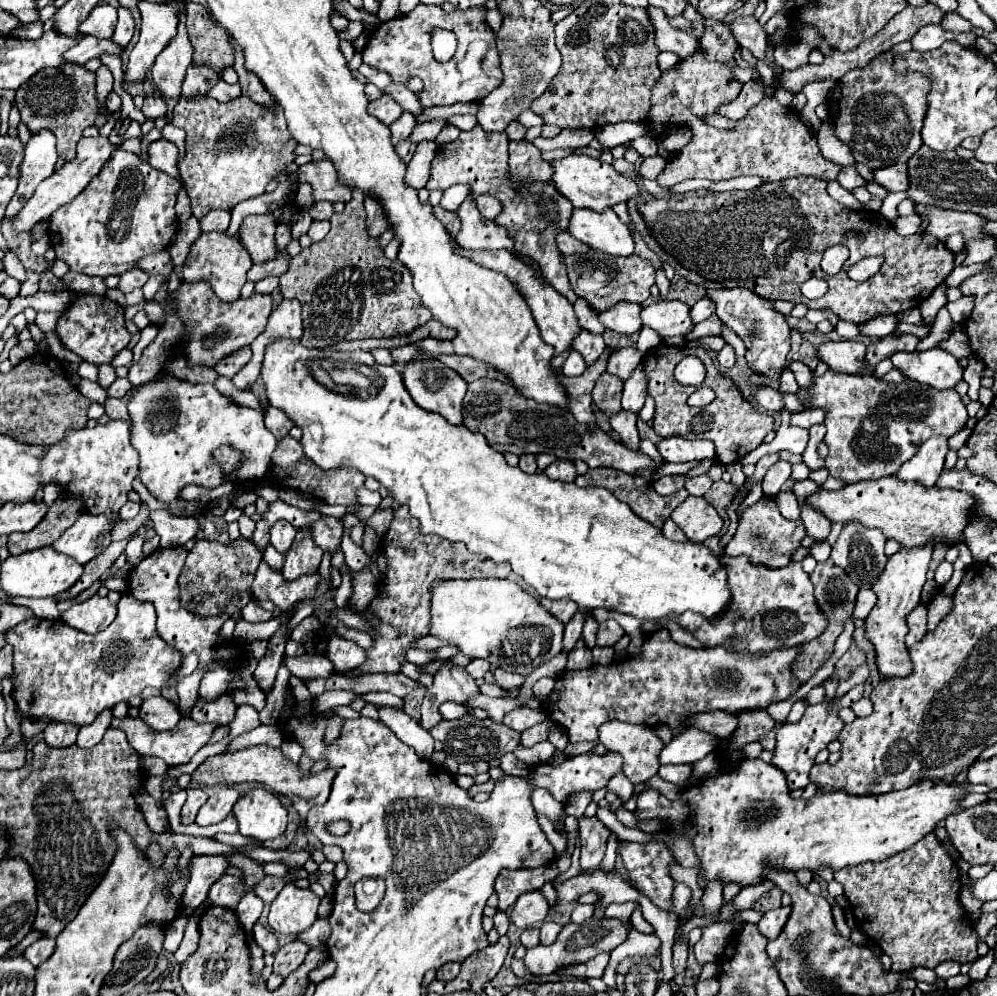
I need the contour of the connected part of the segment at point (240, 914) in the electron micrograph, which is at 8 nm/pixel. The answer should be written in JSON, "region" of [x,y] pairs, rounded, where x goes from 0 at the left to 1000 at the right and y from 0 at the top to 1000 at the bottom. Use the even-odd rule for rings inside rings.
{"region":[[[248,896],[244,900],[244,904],[240,906],[240,910],[238,910],[236,916],[238,916],[238,922],[240,922],[242,930],[250,938],[252,932],[254,932],[254,928],[260,924],[260,920],[264,916],[264,904],[260,904],[254,896]]]}

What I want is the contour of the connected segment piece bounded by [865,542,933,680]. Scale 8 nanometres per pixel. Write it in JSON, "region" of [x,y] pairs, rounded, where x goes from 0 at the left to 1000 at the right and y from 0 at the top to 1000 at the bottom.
{"region":[[[928,546],[924,550],[906,550],[898,558],[892,560],[890,572],[882,578],[882,582],[876,586],[876,594],[880,596],[880,606],[868,620],[868,641],[876,647],[878,651],[878,665],[882,671],[884,683],[890,681],[908,681],[916,675],[916,667],[912,661],[912,653],[908,649],[908,639],[910,639],[910,616],[924,604],[922,596],[928,586],[928,576],[934,564],[934,552],[936,546]]]}

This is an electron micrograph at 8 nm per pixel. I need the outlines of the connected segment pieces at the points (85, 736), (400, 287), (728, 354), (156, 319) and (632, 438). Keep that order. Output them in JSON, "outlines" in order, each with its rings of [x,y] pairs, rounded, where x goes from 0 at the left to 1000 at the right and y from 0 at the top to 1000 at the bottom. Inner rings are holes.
{"outlines":[[[[103,713],[103,717],[99,717],[91,727],[87,729],[81,729],[79,731],[79,737],[77,737],[77,749],[79,751],[93,751],[95,747],[99,747],[99,743],[103,741],[105,733],[109,731],[111,727],[111,713]]],[[[354,191],[352,203],[346,205],[342,215],[332,217],[332,231],[322,243],[314,243],[310,249],[302,251],[300,257],[292,259],[290,271],[282,277],[282,297],[298,299],[304,307],[304,337],[302,345],[308,349],[326,349],[342,341],[360,341],[360,339],[384,339],[396,335],[410,335],[412,331],[424,327],[432,321],[432,313],[420,303],[416,295],[412,273],[404,263],[390,261],[384,255],[380,239],[368,235],[368,217],[364,209],[366,195]]],[[[725,347],[721,353],[719,353],[719,363],[725,367],[725,369],[735,369],[737,367],[737,351],[733,347]]],[[[149,301],[149,303],[145,305],[143,311],[145,311],[145,315],[147,315],[147,319],[149,319],[151,325],[155,325],[155,327],[161,327],[161,325],[163,325],[163,321],[165,321],[165,313],[163,313],[163,309],[161,309],[157,303]]],[[[625,412],[625,414],[621,414],[619,418],[613,420],[613,430],[623,438],[623,444],[625,444],[627,448],[631,448],[633,452],[643,452],[643,450],[641,450],[643,440],[641,440],[641,436],[639,436],[637,422],[639,422],[637,416]]]]}

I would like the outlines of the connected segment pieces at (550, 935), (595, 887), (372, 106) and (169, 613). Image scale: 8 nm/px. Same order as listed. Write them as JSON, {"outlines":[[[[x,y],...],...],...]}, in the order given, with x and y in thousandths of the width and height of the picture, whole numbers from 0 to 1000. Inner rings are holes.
{"outlines":[[[[545,926],[543,928],[543,948],[553,948],[557,942],[559,942],[559,938],[563,936],[563,928],[559,928],[559,926]]],[[[595,873],[595,878],[581,878],[567,888],[557,888],[561,906],[577,906],[583,898],[597,896],[601,902],[601,910],[597,912],[597,918],[605,918],[607,912],[615,906],[631,906],[639,904],[641,896],[637,890],[625,880],[623,876],[605,876],[605,873]]],[[[382,96],[380,100],[376,102],[370,102],[370,114],[374,114],[376,118],[380,118],[386,127],[394,124],[402,114],[404,114],[404,108],[392,98],[392,96]]],[[[182,548],[180,550],[159,550],[159,552],[155,552],[139,568],[135,568],[131,572],[131,576],[129,576],[129,594],[137,602],[151,602],[155,606],[157,635],[168,647],[176,649],[184,659],[188,659],[192,655],[198,655],[200,669],[208,669],[208,667],[212,667],[214,659],[230,659],[234,653],[238,653],[238,649],[236,647],[228,647],[228,649],[218,647],[218,633],[230,620],[228,616],[198,618],[198,616],[192,616],[188,610],[182,608],[178,580],[182,576],[186,558],[188,558],[188,554]]]]}

